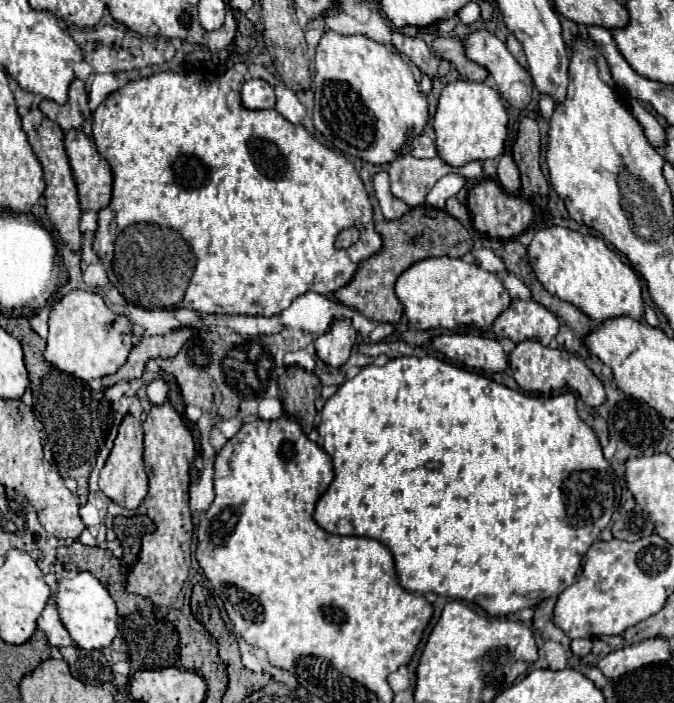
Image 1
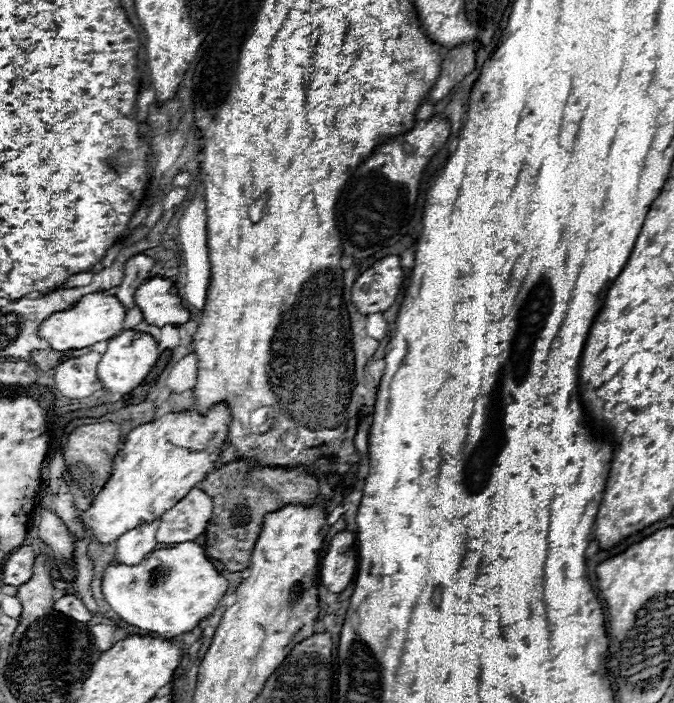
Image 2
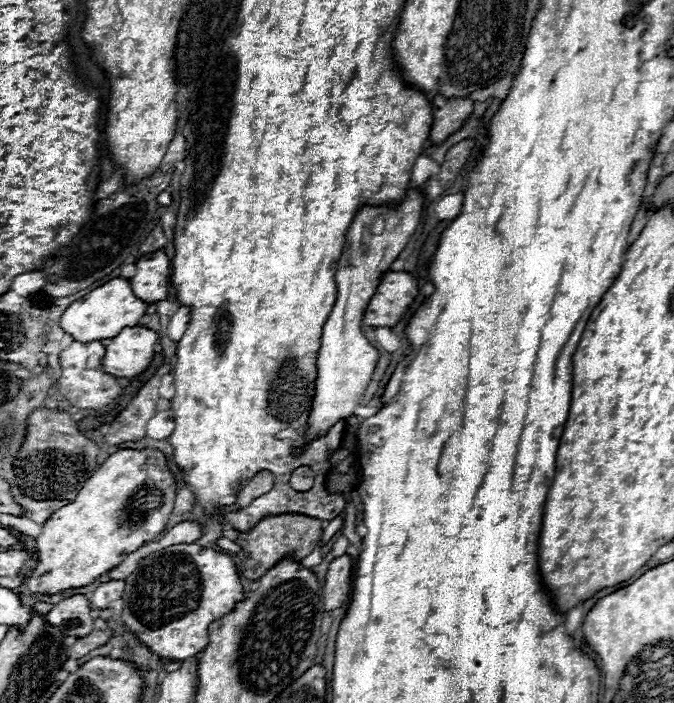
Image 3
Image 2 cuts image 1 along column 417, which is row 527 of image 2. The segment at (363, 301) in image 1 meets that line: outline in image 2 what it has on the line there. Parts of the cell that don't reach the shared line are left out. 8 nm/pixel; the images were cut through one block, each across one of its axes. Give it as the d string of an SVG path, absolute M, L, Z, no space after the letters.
M230 462L230 464L224 464L222 468L210 472L206 476L206 480L202 480L198 484L200 490L208 492L208 496L212 496L212 520L208 522L208 528L206 528L206 554L210 554L212 558L220 560L226 570L230 572L242 572L250 566L250 556L252 556L252 550L254 550L254 544L260 536L260 530L262 530L262 522L264 522L264 516L268 512L274 512L274 510L280 510L282 506L286 504L302 504L302 506L314 506L316 500L318 500L318 482L304 474L302 468L296 468L296 470L282 470L282 468L256 468L252 474L248 472L248 466L250 462Z

